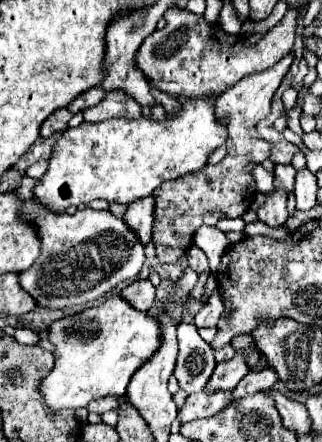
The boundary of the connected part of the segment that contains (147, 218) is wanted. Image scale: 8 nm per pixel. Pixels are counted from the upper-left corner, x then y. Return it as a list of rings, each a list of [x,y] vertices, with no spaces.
[[[148,196],[132,202],[124,214],[124,222],[128,224],[128,228],[136,232],[142,246],[146,246],[152,236],[152,222],[154,222],[152,210],[154,210],[154,198]]]

